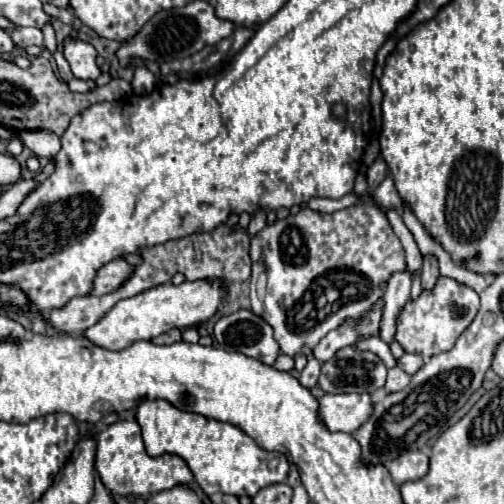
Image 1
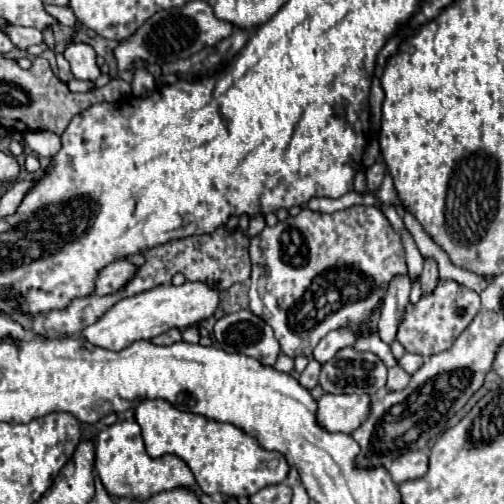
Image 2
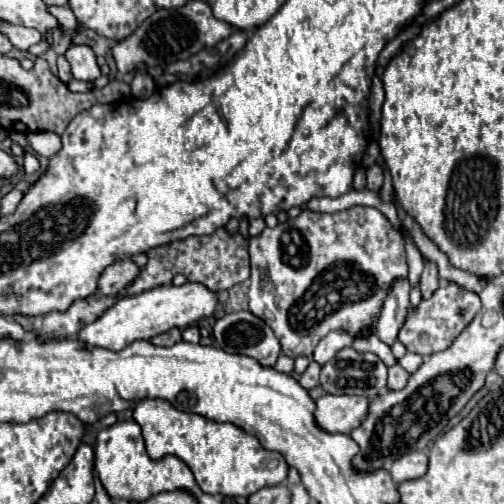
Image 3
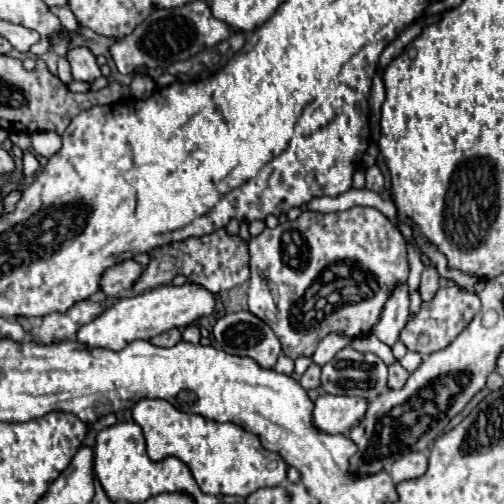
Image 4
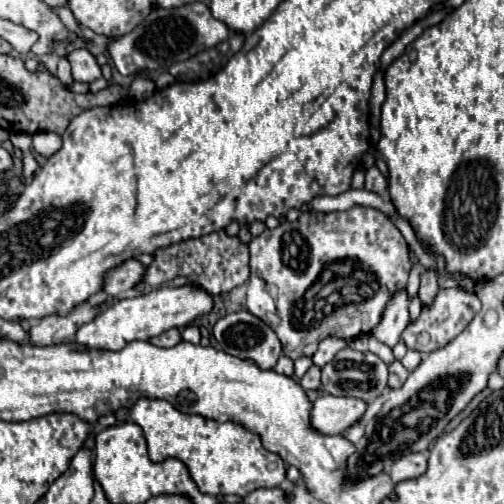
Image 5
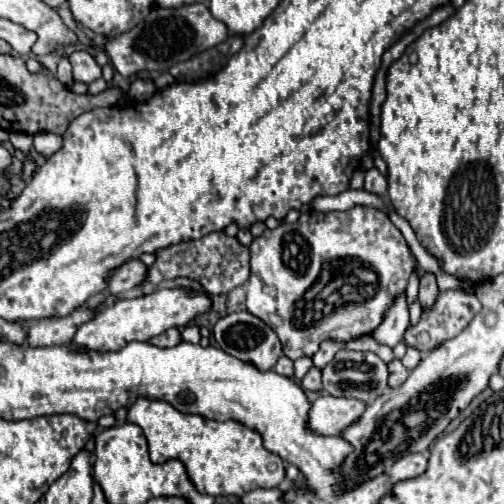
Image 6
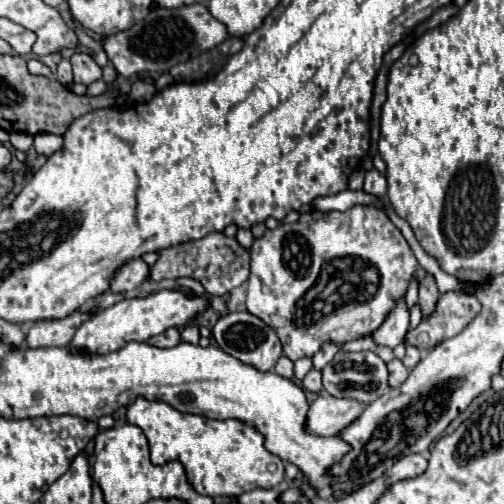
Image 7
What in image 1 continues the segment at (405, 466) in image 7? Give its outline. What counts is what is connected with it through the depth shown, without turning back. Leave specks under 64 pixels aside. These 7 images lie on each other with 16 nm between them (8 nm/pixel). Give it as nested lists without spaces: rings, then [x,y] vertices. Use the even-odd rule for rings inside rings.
[[[408,450],[390,464],[390,474],[396,486],[410,480],[420,480],[426,472],[428,472],[428,456],[422,450]]]

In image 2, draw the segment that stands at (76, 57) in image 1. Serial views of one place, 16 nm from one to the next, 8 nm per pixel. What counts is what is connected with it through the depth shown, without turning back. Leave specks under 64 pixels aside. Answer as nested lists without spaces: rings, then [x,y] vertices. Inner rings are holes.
[[[70,40],[64,50],[64,58],[70,62],[74,78],[96,80],[100,76],[100,68],[96,64],[96,52],[90,44]]]

